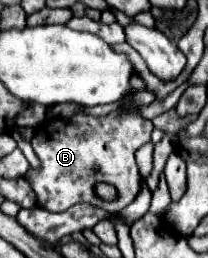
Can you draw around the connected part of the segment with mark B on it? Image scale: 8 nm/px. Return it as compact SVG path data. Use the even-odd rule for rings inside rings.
M124 103L122 109L104 117L74 113L70 117L54 117L52 121L46 119L36 127L38 131L30 143L40 159L40 167L28 169L26 179L30 179L30 187L34 189L36 201L42 209L62 213L68 207L84 201L116 213L136 199L142 187L142 177L134 153L150 141L152 133L152 121L140 117L136 109L136 103ZM96 183L112 183L118 191L116 199L102 201L94 193Z

